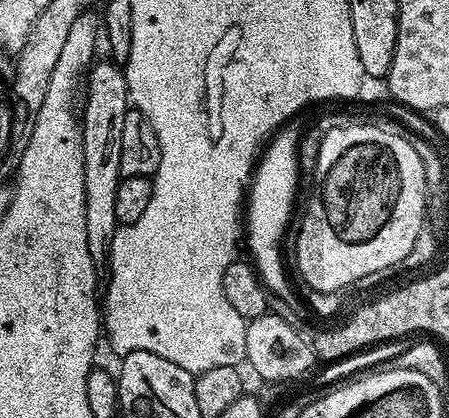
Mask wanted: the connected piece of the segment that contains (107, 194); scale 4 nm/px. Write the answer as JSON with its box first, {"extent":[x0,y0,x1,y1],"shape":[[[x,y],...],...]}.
{"extent":[81,59,129,266],"shape":[[[110,59],[96,60],[86,70],[87,99],[81,103],[83,162],[85,163],[85,239],[89,239],[89,255],[96,266],[108,264],[111,240],[119,228],[117,219],[117,187],[121,171],[121,126],[129,108],[127,74]]]}

